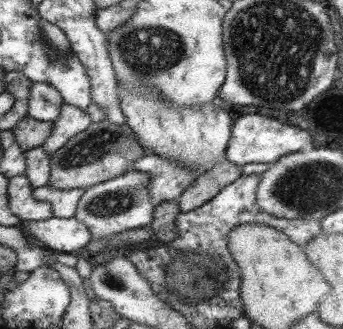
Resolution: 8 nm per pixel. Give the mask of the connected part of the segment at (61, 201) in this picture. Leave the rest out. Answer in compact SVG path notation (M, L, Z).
M49 184L33 190L33 197L37 201L49 203L54 216L69 219L76 214L77 205L86 189L57 189Z

